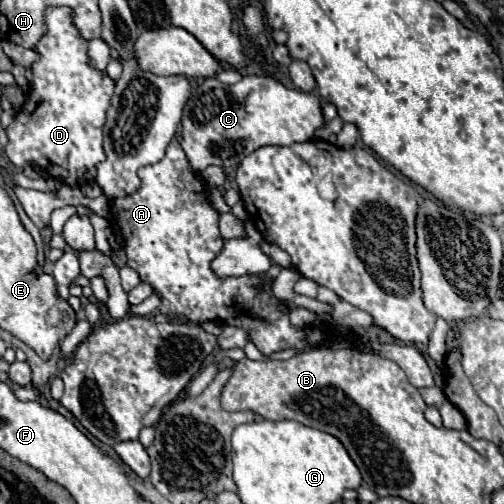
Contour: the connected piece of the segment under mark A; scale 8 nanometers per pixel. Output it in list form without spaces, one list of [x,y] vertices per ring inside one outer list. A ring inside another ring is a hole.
[[[173,138],[167,146],[161,162],[141,168],[137,176],[141,178],[141,186],[133,194],[111,202],[111,222],[117,222],[117,232],[123,238],[127,266],[131,266],[139,278],[151,284],[153,292],[161,296],[161,314],[181,314],[191,326],[213,320],[243,328],[249,340],[265,356],[285,348],[355,348],[353,342],[339,336],[329,336],[319,326],[295,328],[289,320],[287,302],[277,300],[271,294],[271,282],[261,284],[261,274],[219,278],[211,270],[213,258],[225,244],[219,232],[219,212],[209,204],[205,182],[191,168],[177,138]]]

